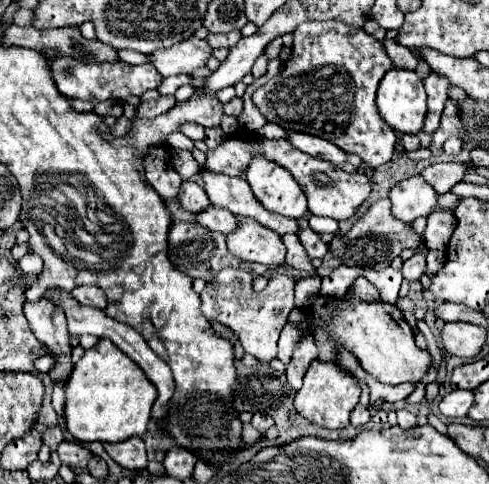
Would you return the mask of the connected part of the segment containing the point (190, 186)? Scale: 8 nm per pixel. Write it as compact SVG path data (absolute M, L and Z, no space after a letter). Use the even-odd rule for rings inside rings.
M183 182L181 184L181 192L179 192L179 204L189 210L189 212L201 212L203 208L207 208L211 202L205 194L205 190L195 184L195 182Z

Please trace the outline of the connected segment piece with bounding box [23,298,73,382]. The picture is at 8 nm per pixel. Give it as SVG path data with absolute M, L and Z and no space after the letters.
M39 298L37 302L25 302L23 306L25 318L29 320L35 336L59 356L55 362L55 368L49 372L51 380L65 382L67 376L73 370L71 364L71 344L69 344L69 332L67 332L67 320L63 314L63 308L49 298Z

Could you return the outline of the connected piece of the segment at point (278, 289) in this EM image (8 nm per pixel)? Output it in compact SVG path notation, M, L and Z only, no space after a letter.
M225 268L211 280L201 292L201 310L213 322L229 326L241 340L247 354L253 354L261 362L269 362L277 356L277 340L287 324L287 314L295 308L293 304L295 280L283 272L275 272L263 292L253 290L253 276L243 268Z

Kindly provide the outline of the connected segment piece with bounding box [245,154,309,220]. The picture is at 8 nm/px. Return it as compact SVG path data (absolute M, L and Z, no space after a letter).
M255 154L251 158L245 170L245 180L267 210L295 220L307 214L307 196L303 196L295 178L267 156Z

